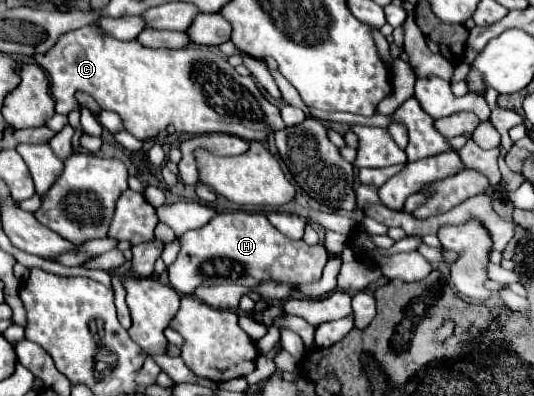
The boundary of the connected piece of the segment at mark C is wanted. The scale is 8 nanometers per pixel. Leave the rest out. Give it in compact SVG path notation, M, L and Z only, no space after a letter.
M82 27L60 35L60 39L40 55L34 55L34 61L48 73L52 79L52 95L56 99L56 113L68 115L76 109L76 91L84 91L96 99L96 103L114 111L122 117L122 123L128 133L136 139L152 139L168 125L174 125L178 133L230 133L246 141L266 141L270 133L284 129L284 121L276 105L272 105L256 87L252 77L242 77L226 61L224 55L212 53L204 47L186 47L186 49L146 49L138 41L118 41L110 35L104 35L100 27Z

